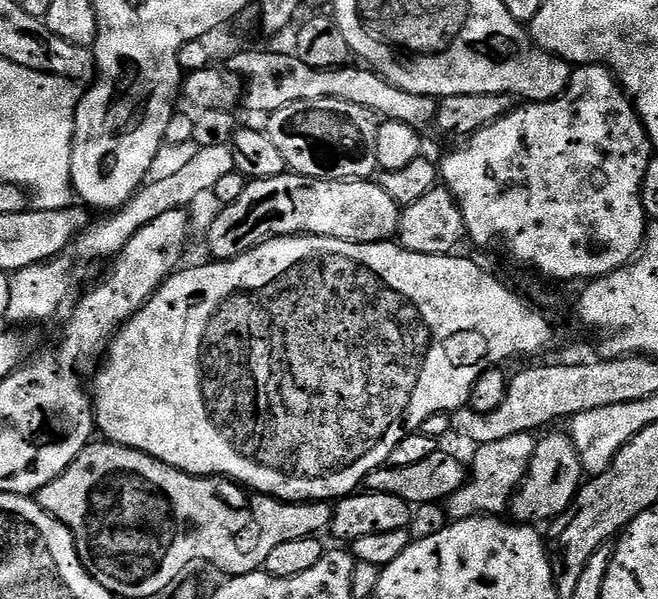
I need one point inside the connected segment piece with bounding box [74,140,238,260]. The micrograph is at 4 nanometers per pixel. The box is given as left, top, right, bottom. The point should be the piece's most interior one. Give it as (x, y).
(181, 172)

